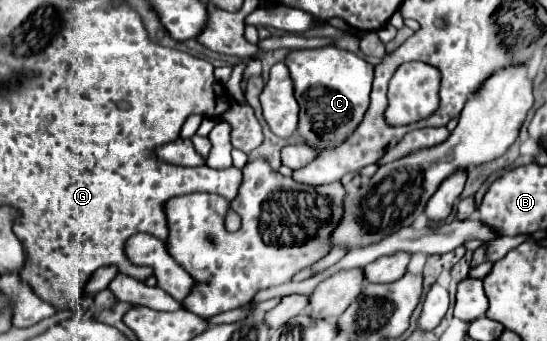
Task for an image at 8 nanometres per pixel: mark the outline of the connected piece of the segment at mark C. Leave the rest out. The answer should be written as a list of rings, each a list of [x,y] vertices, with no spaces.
[[[336,47],[294,49],[286,55],[284,65],[294,83],[294,97],[300,105],[300,123],[296,135],[312,145],[318,153],[346,141],[360,125],[368,105],[374,81],[374,65],[352,51]]]

